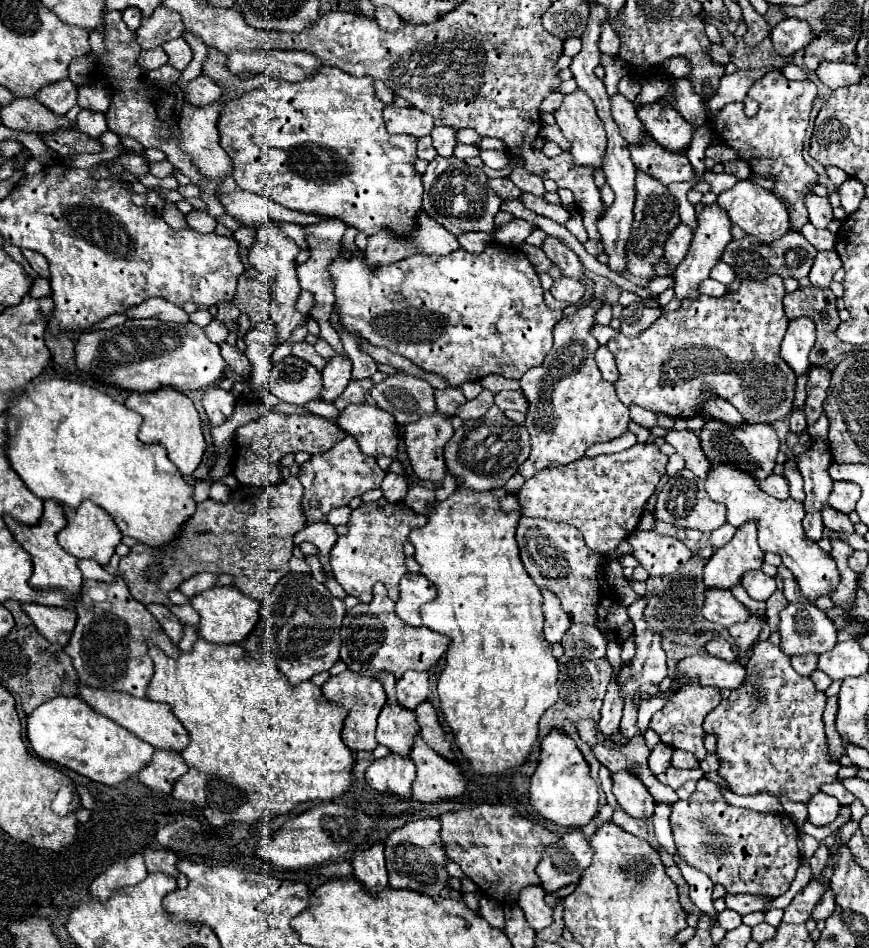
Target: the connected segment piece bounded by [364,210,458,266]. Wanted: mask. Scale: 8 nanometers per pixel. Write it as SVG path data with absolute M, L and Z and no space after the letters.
M420 210L416 214L416 224L414 224L412 232L396 234L392 230L384 228L378 234L368 238L368 246L366 246L364 254L368 258L368 264L380 266L380 264L390 264L390 262L402 260L402 258L412 256L412 254L448 254L448 252L452 252L456 248L458 248L456 236L452 232L448 232L446 228L442 228L442 224L436 224L436 220L432 220L424 210Z

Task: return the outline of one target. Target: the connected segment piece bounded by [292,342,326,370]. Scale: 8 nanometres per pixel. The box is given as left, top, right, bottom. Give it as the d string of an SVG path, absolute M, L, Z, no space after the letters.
M298 342L298 344L294 344L292 354L298 356L298 358L302 358L302 360L306 360L306 362L310 362L310 364L312 364L314 368L318 368L318 370L322 370L322 368L326 366L326 360L324 360L324 358L314 350L314 346L308 344L308 342Z

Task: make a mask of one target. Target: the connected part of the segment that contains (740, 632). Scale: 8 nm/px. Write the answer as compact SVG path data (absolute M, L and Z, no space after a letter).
M750 614L744 624L732 624L732 626L728 626L730 636L734 638L736 646L740 648L740 658L742 658L744 652L750 648L750 644L758 638L758 634L760 634L760 630L762 630L762 624L764 624L766 620L768 620L766 614L762 614L762 616L760 616L760 614Z

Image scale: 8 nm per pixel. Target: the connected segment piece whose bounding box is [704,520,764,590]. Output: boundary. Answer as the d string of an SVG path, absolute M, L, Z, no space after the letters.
M750 520L748 524L742 524L736 530L734 538L726 546L716 548L716 552L712 554L712 558L704 566L704 584L708 588L724 588L724 590L728 590L728 588L732 588L734 584L740 582L744 572L758 570L762 566L762 562L764 562L764 552L760 550L760 546L756 542L756 522Z

